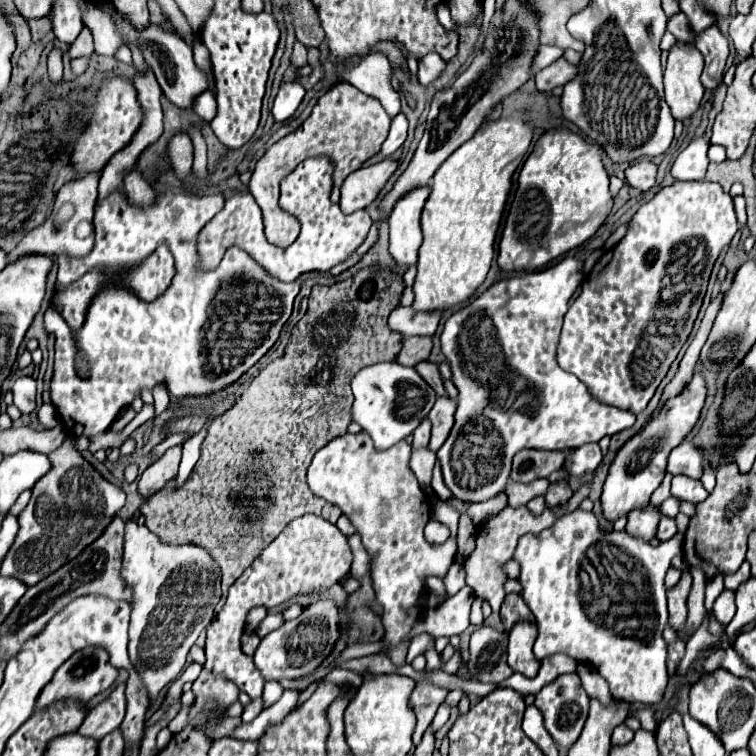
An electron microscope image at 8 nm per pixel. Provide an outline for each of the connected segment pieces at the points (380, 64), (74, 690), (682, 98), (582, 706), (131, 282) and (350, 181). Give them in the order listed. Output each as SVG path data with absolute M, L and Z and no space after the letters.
M383 53L365 55L359 65L343 71L341 77L357 89L367 89L369 95L377 97L389 117L395 117L401 111L399 93L391 85L391 65Z
M85 647L79 653L73 653L73 657L69 657L53 675L53 681L47 683L43 687L43 691L39 693L35 707L37 709L45 709L47 705L53 705L57 701L77 701L77 703L87 703L89 699L93 699L97 693L109 689L113 685L113 681L117 679L117 669L109 663L109 655L103 647Z
M677 43L669 51L669 59L663 71L665 99L675 119L689 119L701 105L703 85L699 81L703 71L703 57L695 47Z
M565 673L559 675L555 681L547 683L537 695L535 695L535 705L541 709L543 717L545 717L545 727L551 733L551 737L555 739L555 743L559 747L571 747L577 737L581 735L583 723L587 719L587 711L589 711L589 695L585 693L581 679L577 673Z
M161 245L149 259L145 259L131 271L131 275L127 277L127 285L145 301L153 301L167 289L173 275L175 267L171 251Z
M383 159L375 165L353 171L341 185L341 211L353 213L357 209L365 209L379 195L395 169L397 161Z

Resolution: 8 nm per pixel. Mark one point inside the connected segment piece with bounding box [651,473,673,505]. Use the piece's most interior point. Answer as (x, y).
(661, 493)

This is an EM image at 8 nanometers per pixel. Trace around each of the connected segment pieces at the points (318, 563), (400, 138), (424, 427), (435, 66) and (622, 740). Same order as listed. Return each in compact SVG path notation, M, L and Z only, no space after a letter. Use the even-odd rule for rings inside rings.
M303 515L291 521L231 585L225 607L221 609L219 617L207 627L205 669L215 675L227 677L251 699L261 697L265 679L255 669L253 657L245 655L241 649L247 613L259 605L281 605L297 595L327 591L349 573L351 559L353 555L347 545L347 537L337 529L337 525L315 515Z
M399 113L393 121L391 121L391 131L389 131L389 137L383 141L381 145L381 153L383 157L389 157L391 153L395 153L407 139L407 127L409 127L409 121L403 113Z
M425 419L425 421L413 431L413 447L415 447L415 449L427 447L427 445L429 445L429 439L431 439L431 423L429 423L429 419Z
M429 53L419 61L419 83L421 85L431 85L447 67L447 63L437 55L437 53Z
M619 725L619 727L613 731L613 737L611 737L613 745L625 745L625 743L631 741L631 739L633 739L633 731L627 729L625 725Z

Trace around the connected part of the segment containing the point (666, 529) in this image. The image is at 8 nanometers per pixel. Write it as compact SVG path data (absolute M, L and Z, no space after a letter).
M661 515L657 537L659 537L661 541L667 541L667 539L671 539L675 533L677 533L677 527L675 527L675 519L671 519L671 517L667 517L667 515Z

